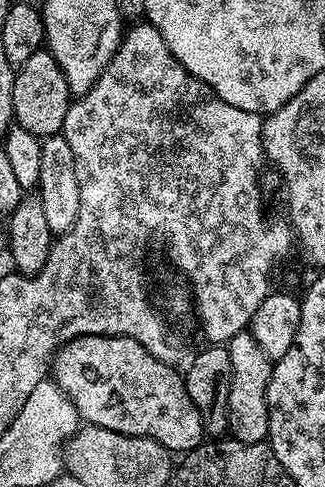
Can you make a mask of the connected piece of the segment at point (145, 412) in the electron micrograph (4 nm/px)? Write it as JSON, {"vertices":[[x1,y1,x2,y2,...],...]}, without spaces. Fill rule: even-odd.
{"vertices":[[83,336,59,347,49,367,50,377,69,396,86,425,109,428,129,436,157,440,166,450,195,450,204,441,201,416,189,400,183,374,157,360,137,340,121,336]]}

